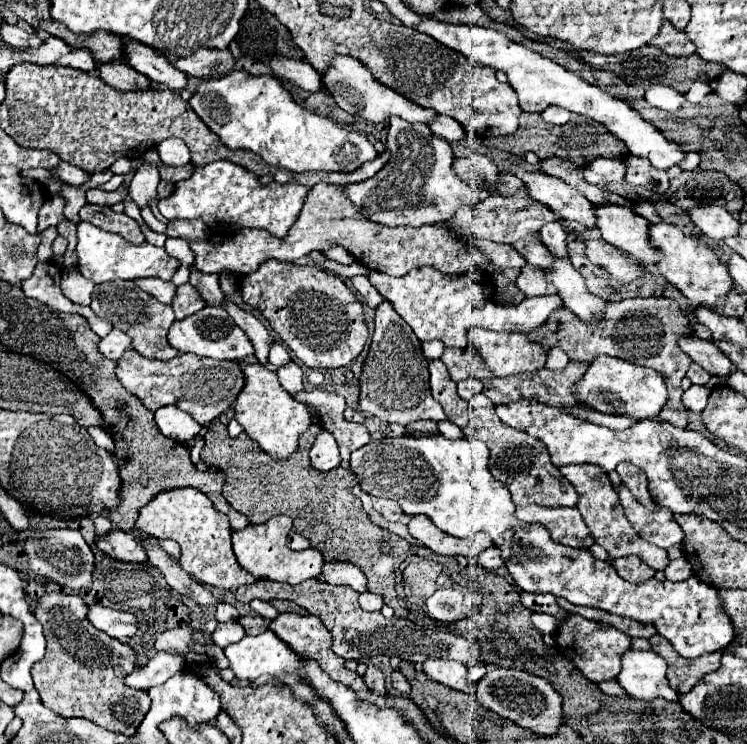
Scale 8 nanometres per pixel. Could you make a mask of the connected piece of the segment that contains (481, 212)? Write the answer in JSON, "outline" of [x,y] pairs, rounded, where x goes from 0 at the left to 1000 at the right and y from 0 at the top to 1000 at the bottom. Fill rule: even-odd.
{"outline":[[[691,261],[691,263],[653,263],[648,266],[637,280],[616,280],[610,293],[605,293],[597,304],[602,304],[605,309],[610,309],[618,317],[627,317],[632,323],[661,323],[661,325],[675,325],[675,328],[685,328],[701,347],[707,355],[718,355],[723,360],[739,360],[739,344],[731,336],[731,331],[726,331],[726,325],[720,323],[720,312],[728,301],[742,298],[744,290],[736,285],[735,280],[726,277],[723,272],[712,269],[704,261]]]}

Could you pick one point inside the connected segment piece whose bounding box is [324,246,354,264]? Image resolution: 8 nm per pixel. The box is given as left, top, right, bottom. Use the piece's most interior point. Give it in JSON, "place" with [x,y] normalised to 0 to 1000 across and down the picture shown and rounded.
{"place":[452,341]}

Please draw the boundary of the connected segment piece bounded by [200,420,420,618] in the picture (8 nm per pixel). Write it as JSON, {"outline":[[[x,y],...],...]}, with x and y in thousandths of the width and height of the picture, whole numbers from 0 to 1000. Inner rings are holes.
{"outline":[[[286,565],[278,573],[273,602],[270,602],[268,613],[276,626],[286,626],[303,637],[303,651],[297,656],[297,667],[303,669],[303,675],[308,675],[311,683],[316,683],[321,691],[327,691],[335,699],[335,704],[351,704],[372,691],[388,694],[394,702],[391,712],[410,720],[420,737],[428,737],[436,755],[477,758],[493,777],[493,796],[509,798],[514,804],[514,812],[525,815],[527,828],[541,831],[541,815],[535,815],[535,809],[533,809],[535,804],[541,804],[541,782],[535,782],[535,755],[544,755],[552,747],[552,739],[562,739],[562,737],[552,737],[552,731],[546,731],[546,728],[530,731],[530,718],[511,712],[495,702],[493,691],[485,685],[482,672],[471,664],[471,653],[477,651],[477,640],[469,629],[466,632],[450,629],[442,634],[426,634],[423,629],[418,629],[414,603],[426,578],[428,575],[423,570],[418,570],[407,583],[402,583],[399,605],[383,618],[369,618],[361,610],[353,610],[353,605],[348,605],[348,599],[343,599],[343,594],[337,594],[337,589],[332,589],[329,581],[319,583],[316,589],[308,589],[300,570],[295,565]]]}

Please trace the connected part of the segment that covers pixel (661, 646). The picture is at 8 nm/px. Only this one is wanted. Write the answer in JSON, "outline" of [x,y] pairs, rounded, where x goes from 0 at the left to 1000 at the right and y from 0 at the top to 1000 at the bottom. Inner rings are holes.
{"outline":[[[876,852],[870,858],[870,866],[878,879],[884,879],[886,884],[894,887],[897,922],[900,922],[900,927],[905,927],[910,933],[926,927],[940,909],[961,901],[961,895],[964,895],[967,876],[953,876],[953,879],[942,879],[932,887],[921,887],[921,884],[913,884],[910,879],[905,879],[905,874],[900,874],[900,866],[892,858],[884,858],[884,852]]]}

